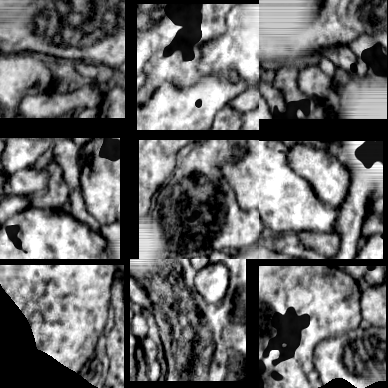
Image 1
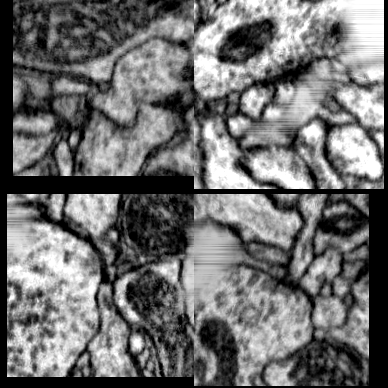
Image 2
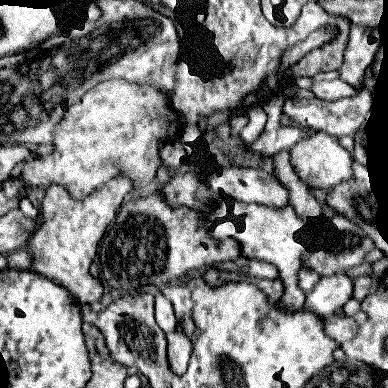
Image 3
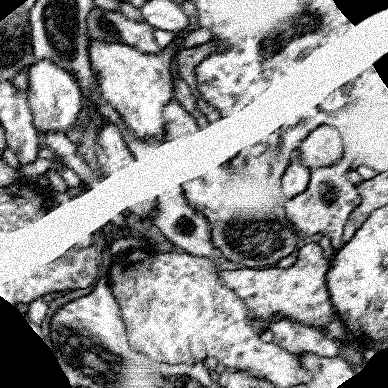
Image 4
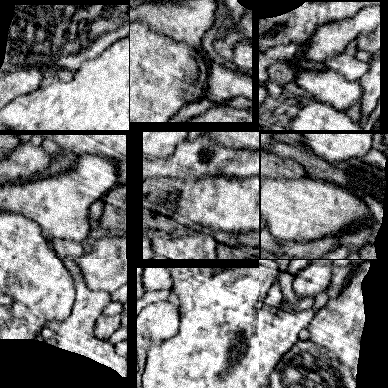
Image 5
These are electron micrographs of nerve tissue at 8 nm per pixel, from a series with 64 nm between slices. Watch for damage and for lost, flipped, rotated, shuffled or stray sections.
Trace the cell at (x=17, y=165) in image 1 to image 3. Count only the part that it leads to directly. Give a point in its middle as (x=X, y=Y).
(x=115, y=128)

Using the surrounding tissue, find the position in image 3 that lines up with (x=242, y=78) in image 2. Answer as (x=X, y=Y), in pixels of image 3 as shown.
(x=218, y=108)

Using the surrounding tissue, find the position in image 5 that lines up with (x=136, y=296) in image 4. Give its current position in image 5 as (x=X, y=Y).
(x=166, y=60)

